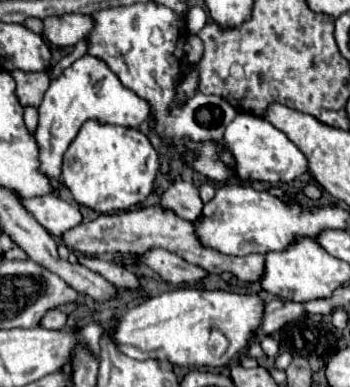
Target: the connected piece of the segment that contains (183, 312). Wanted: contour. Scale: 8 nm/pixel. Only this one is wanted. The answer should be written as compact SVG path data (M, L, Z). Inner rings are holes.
M182 287L160 293L128 309L114 329L114 341L118 349L132 359L152 357L180 367L220 367L238 357L238 353L242 353L256 337L264 315L264 305L266 303L258 293ZM210 327L218 327L230 341L228 351L220 359L216 359L206 347Z

